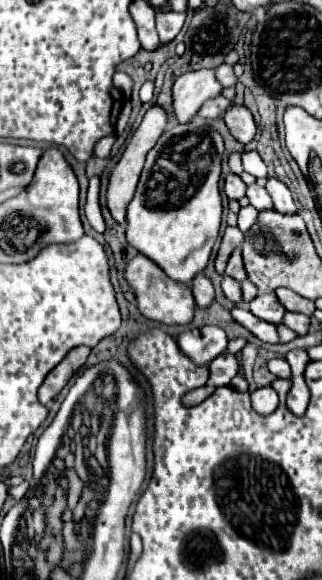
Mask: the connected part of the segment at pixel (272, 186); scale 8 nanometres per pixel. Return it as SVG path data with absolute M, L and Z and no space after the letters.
M267 178L267 184L265 184L269 196L273 198L273 208L281 214L295 214L295 200L291 196L291 190L277 178Z

